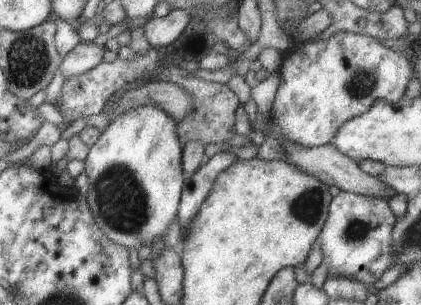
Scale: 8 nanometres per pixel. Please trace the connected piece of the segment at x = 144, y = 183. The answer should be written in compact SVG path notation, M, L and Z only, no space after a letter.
M146 104L128 110L120 116L110 116L108 125L89 147L84 162L84 173L89 186L86 203L94 223L107 240L126 248L140 250L140 246L151 246L153 239L163 238L168 226L177 218L181 189L184 183L181 166L181 144L176 136L175 121L158 106Z

